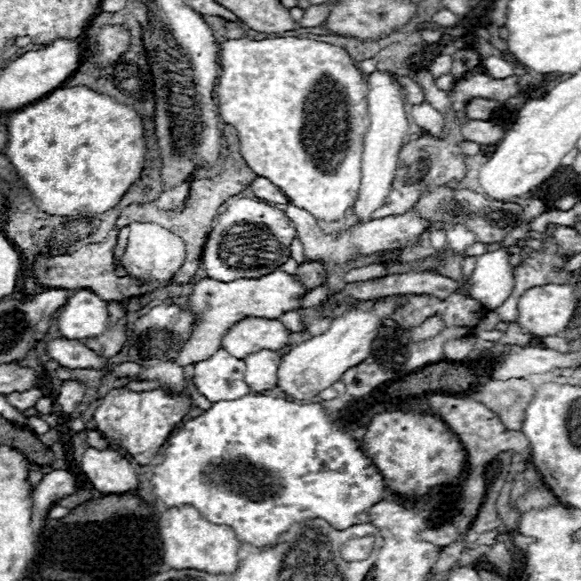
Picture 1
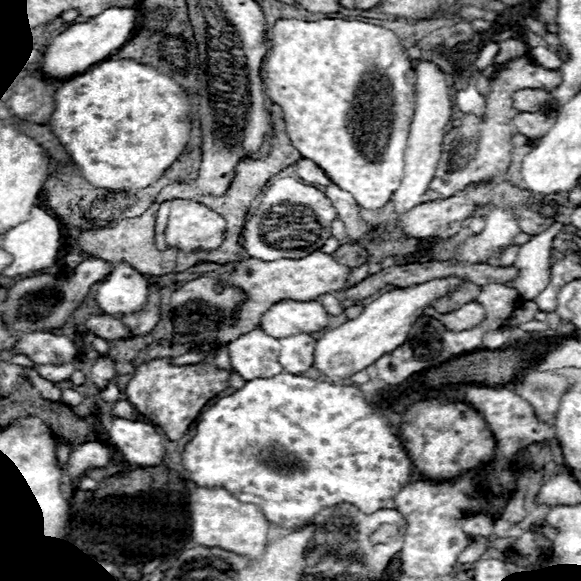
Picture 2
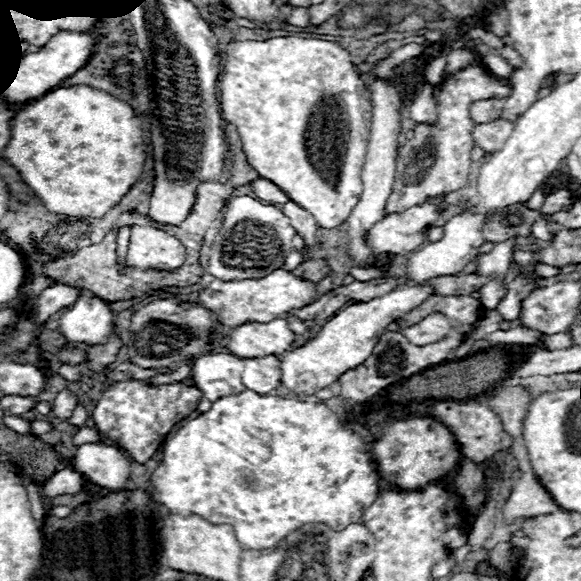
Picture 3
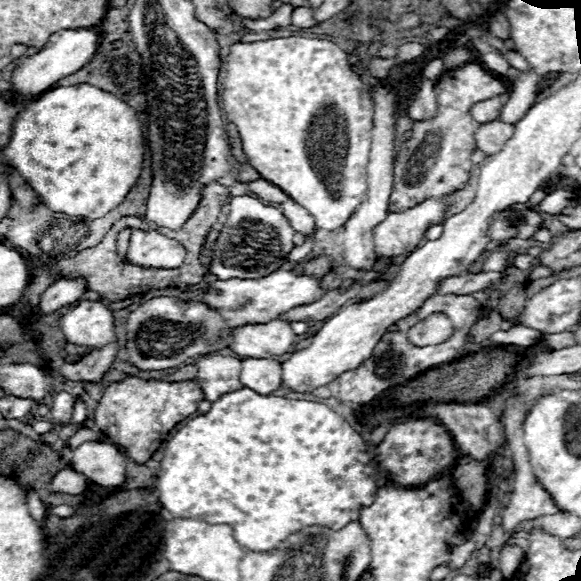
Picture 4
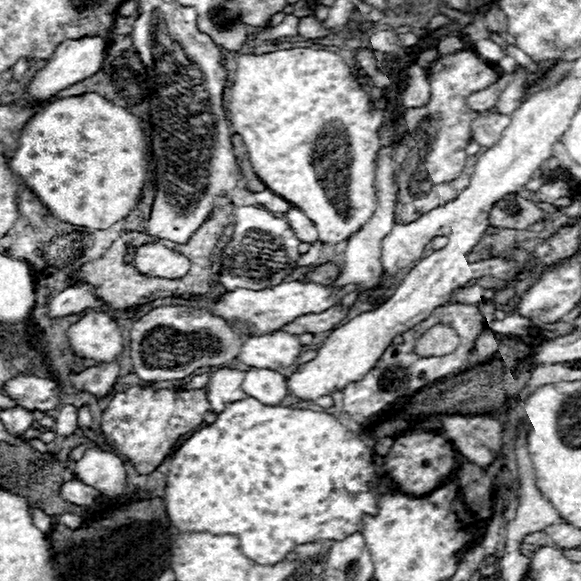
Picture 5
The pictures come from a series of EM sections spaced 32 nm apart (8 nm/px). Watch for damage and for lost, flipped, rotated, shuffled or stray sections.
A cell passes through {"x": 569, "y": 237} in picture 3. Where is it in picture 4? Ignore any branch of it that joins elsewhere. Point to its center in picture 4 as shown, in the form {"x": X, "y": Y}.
{"x": 575, "y": 248}

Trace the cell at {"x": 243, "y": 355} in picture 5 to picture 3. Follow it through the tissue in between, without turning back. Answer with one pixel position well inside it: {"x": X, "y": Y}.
{"x": 252, "y": 340}

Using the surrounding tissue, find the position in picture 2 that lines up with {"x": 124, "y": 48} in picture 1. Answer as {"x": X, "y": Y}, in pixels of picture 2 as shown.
{"x": 173, "y": 23}

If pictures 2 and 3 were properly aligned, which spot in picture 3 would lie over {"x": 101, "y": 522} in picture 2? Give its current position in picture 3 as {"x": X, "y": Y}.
{"x": 73, "y": 549}

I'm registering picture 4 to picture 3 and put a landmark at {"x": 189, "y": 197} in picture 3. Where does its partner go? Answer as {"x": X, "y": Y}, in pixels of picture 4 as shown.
{"x": 189, "y": 197}

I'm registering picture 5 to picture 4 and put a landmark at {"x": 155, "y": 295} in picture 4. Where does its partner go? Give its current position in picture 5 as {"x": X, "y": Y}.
{"x": 160, "y": 306}

